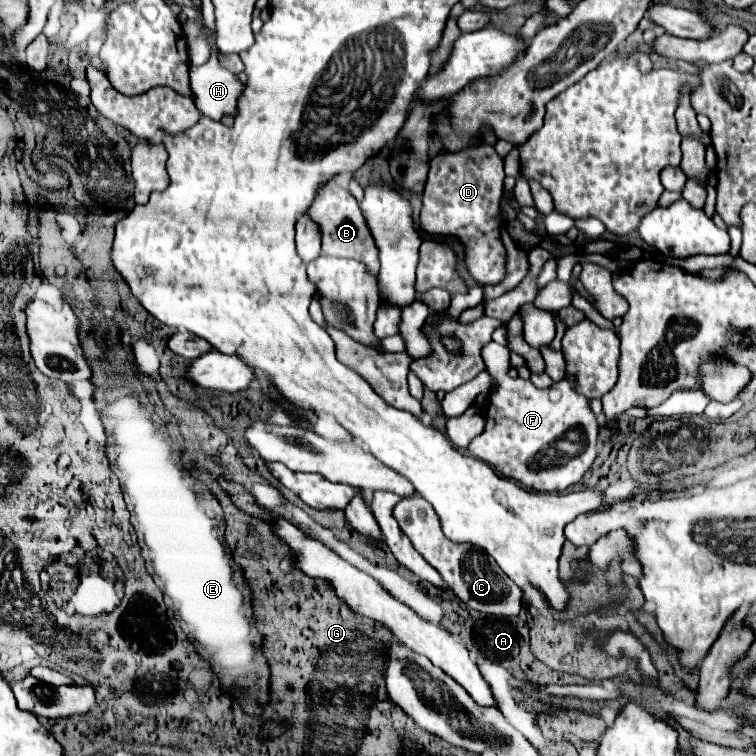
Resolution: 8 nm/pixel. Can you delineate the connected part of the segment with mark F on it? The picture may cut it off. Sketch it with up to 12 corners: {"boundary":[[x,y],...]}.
{"boundary":[[481,358],[497,388],[467,448],[535,492],[577,484],[599,452],[589,400],[565,376],[509,378]]}

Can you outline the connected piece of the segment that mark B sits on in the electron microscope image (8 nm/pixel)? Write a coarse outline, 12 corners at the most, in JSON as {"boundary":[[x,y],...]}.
{"boundary":[[333,176],[309,208],[323,254],[355,258],[377,278],[377,254],[351,176]]}

